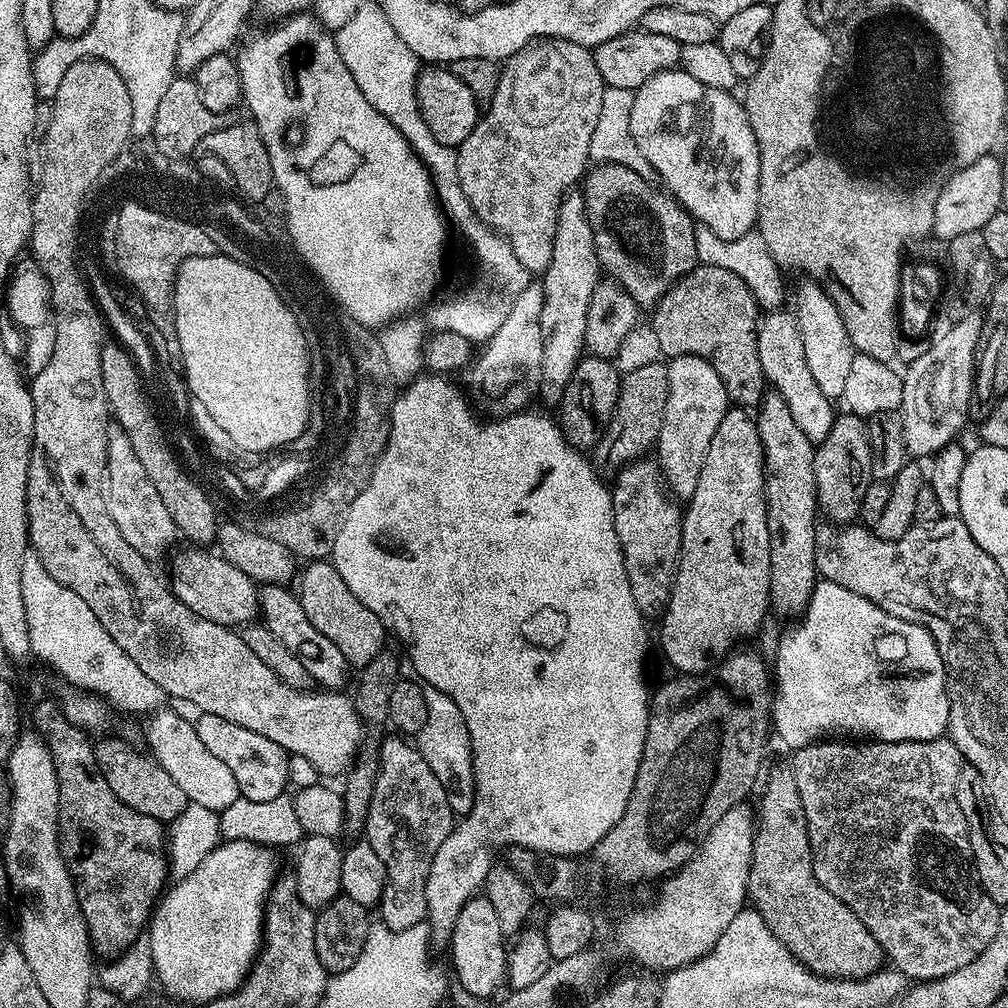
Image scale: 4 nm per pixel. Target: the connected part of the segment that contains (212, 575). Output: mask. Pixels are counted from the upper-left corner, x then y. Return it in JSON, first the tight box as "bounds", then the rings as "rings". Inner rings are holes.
{"bounds":[170,546,260,626],"rings":[[[188,546],[185,552],[178,553],[172,560],[172,580],[170,579],[170,587],[172,593],[187,608],[194,610],[194,614],[202,617],[203,620],[209,620],[215,624],[225,626],[247,626],[257,619],[260,611],[260,593],[255,579],[251,575],[247,576],[246,573],[247,571],[244,568],[230,566],[230,562],[226,562],[215,551],[201,550],[196,546]]]}

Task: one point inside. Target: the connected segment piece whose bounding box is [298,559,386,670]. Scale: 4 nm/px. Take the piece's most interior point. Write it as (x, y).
(335, 611)

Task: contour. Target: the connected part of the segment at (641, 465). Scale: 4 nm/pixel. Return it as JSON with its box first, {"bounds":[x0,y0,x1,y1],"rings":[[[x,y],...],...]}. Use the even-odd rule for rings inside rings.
{"bounds":[611,458,682,618],"rings":[[[641,458],[615,473],[616,485],[611,485],[612,513],[614,514],[614,530],[620,539],[620,548],[624,552],[624,569],[630,582],[630,594],[634,594],[634,602],[640,615],[645,618],[659,617],[668,607],[668,599],[672,593],[672,580],[676,576],[676,563],[680,561],[680,525],[682,508],[670,495],[663,479],[659,463],[652,458]]]}

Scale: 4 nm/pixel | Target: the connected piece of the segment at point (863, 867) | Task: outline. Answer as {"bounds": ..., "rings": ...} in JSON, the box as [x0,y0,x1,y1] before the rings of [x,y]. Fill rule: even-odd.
{"bounds":[790,738,1001,982],"rings":[[[832,738],[827,742],[807,744],[804,748],[797,748],[791,753],[790,767],[794,774],[794,782],[798,786],[798,798],[802,798],[802,810],[806,814],[806,830],[810,838],[812,851],[812,865],[814,878],[834,894],[834,898],[841,900],[854,914],[858,914],[860,921],[878,938],[885,957],[891,967],[908,977],[912,982],[939,980],[951,972],[958,972],[962,966],[974,962],[986,946],[998,934],[998,922],[1001,909],[988,895],[982,891],[974,875],[972,867],[972,851],[968,841],[968,827],[966,818],[958,806],[956,797],[956,779],[962,767],[962,757],[958,746],[951,738],[939,740],[903,740],[902,742],[848,742],[839,744],[839,739]]]}

